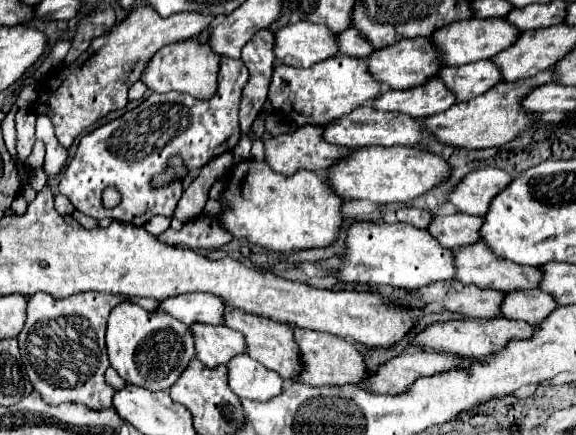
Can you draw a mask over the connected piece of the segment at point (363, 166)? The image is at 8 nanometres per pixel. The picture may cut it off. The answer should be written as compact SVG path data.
M373 146L373 148L357 148L347 160L341 160L333 168L329 168L327 180L335 186L335 192L347 200L371 200L375 204L391 204L391 202L411 202L421 194L433 190L441 182L451 176L451 168L445 158L407 146Z

